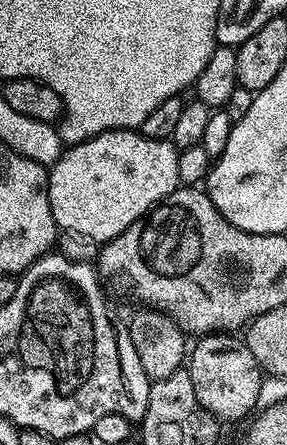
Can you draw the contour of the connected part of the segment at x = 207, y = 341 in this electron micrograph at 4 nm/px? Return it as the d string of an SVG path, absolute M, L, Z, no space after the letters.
M227 331L209 333L198 338L199 341L189 349L189 372L193 379L193 389L197 391L197 399L211 412L220 422L237 421L246 413L256 412L255 404L259 401L259 392L263 389L265 374L259 368L257 359L253 359L253 351L249 351L246 340L237 338Z

